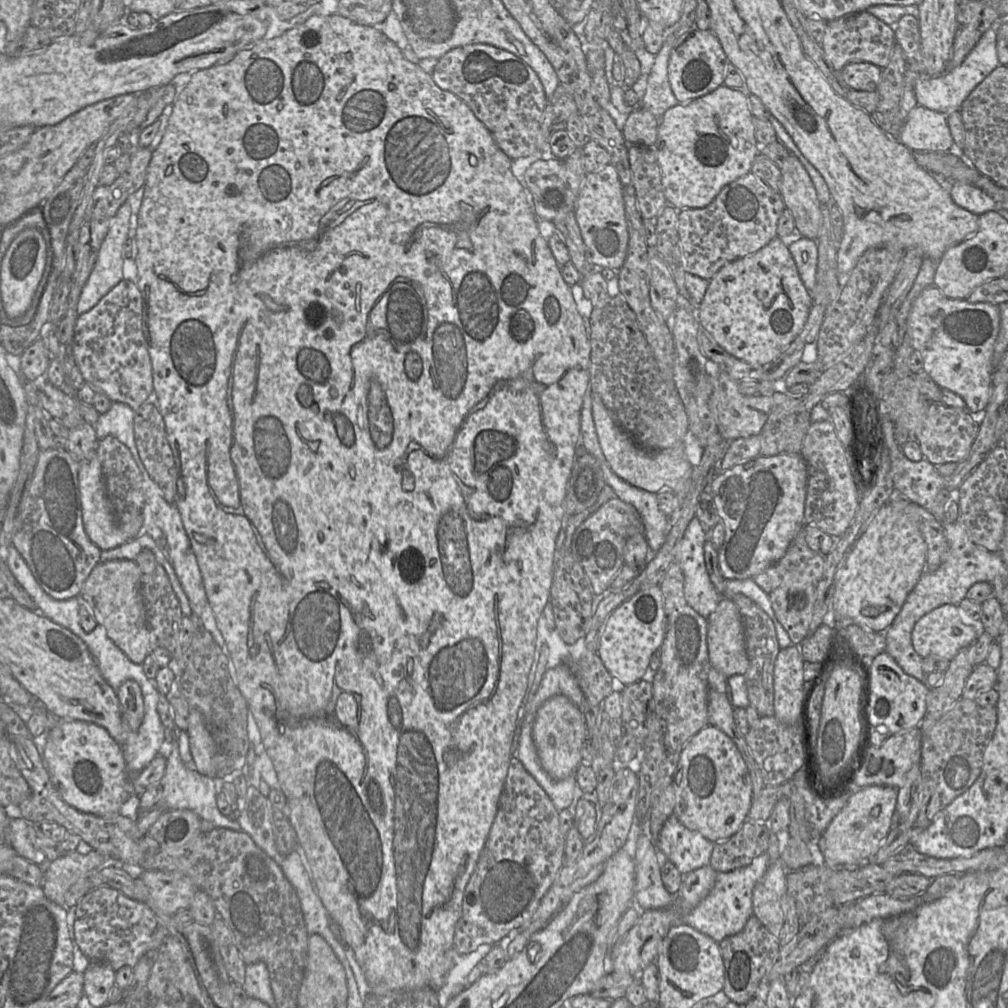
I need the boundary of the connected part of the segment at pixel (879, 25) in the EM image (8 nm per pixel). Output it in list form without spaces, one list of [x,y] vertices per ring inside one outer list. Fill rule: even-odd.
[[[867,11],[851,13],[827,22],[821,42],[826,58],[836,71],[857,62],[869,62],[883,69],[889,63],[894,44],[893,28]]]

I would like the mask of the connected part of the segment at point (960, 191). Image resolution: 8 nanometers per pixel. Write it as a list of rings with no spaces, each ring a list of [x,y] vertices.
[[[955,182],[950,195],[956,205],[978,216],[988,211],[999,210],[999,204],[975,185]]]

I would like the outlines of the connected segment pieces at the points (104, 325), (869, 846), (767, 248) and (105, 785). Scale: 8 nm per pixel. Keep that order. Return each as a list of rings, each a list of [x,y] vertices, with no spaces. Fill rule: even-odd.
[[[123,279],[92,309],[78,316],[74,327],[71,354],[85,383],[93,387],[95,393],[101,392],[111,402],[127,404],[134,411],[146,401],[152,400],[154,392],[152,364],[143,334],[143,298],[135,282]]]
[[[872,785],[856,790],[826,830],[818,835],[817,845],[821,860],[833,870],[857,868],[877,852],[891,831],[891,820],[896,810],[898,789]]]
[[[776,236],[758,251],[727,263],[709,280],[697,320],[729,355],[763,367],[777,359],[802,331],[811,306],[811,293],[800,278],[788,246]]]
[[[61,719],[47,732],[44,761],[52,783],[65,802],[79,811],[102,817],[118,814],[131,795],[140,795],[150,785],[160,783],[167,767],[167,758],[158,754],[131,779],[122,746],[102,726],[75,719]]]

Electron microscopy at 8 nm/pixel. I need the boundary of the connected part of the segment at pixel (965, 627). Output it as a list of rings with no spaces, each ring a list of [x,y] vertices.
[[[944,604],[922,616],[911,633],[912,645],[922,658],[936,655],[952,660],[984,631],[982,626],[965,624],[957,605]]]

